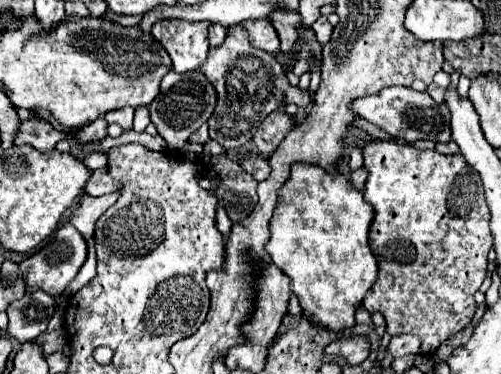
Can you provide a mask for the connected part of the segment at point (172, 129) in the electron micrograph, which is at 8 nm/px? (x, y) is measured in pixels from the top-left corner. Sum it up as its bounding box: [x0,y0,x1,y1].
[149,69,217,149]

